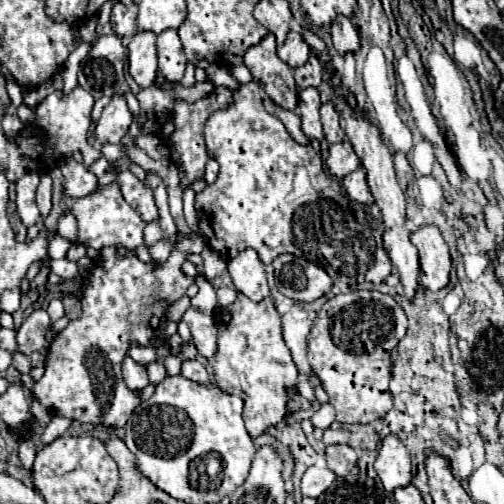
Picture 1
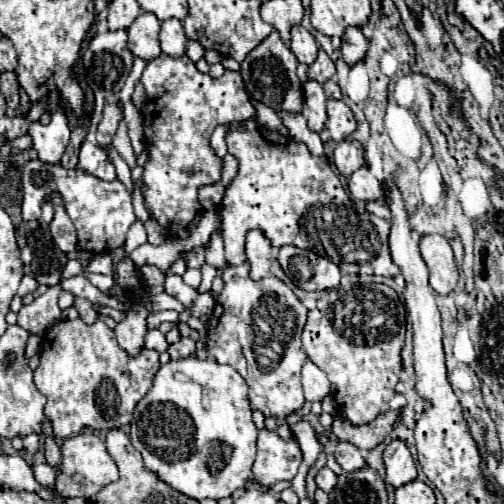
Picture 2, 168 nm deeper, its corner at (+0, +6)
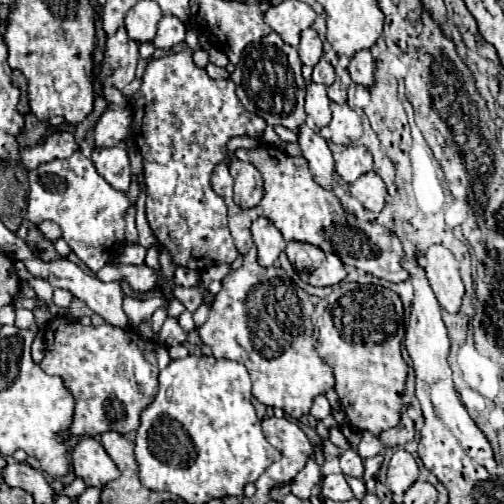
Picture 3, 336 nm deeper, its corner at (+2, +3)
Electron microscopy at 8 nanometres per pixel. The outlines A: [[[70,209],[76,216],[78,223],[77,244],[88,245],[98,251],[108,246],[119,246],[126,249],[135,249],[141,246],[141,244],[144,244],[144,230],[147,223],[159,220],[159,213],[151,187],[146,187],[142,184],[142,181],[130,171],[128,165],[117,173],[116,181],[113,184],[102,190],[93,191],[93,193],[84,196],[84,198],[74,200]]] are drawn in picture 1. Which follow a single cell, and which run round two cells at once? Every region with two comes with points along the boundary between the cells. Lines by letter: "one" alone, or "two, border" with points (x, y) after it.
A: two, border (116, 181), (120, 194), (147, 222)

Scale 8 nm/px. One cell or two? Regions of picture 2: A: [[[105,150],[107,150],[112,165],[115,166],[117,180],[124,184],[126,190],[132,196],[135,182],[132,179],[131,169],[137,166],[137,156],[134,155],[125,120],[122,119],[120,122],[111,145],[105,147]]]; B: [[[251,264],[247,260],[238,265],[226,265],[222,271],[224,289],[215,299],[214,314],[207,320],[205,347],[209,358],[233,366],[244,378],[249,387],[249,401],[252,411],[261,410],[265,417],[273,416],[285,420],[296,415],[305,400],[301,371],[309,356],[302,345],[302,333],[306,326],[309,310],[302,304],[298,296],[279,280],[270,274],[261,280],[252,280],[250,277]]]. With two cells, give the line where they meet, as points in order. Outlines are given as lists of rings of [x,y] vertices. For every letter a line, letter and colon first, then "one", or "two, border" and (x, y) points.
A: two, border (110, 145), (121, 157), (130, 169)
B: one

